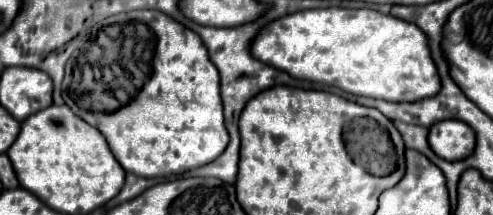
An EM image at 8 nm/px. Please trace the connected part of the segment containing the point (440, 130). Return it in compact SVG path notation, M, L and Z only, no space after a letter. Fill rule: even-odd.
M442 120L430 128L430 148L444 160L464 160L474 152L474 130L460 120Z

